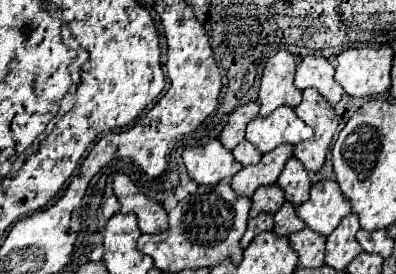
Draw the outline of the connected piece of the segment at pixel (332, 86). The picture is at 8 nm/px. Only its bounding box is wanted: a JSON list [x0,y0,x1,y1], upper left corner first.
[295,55,343,105]

